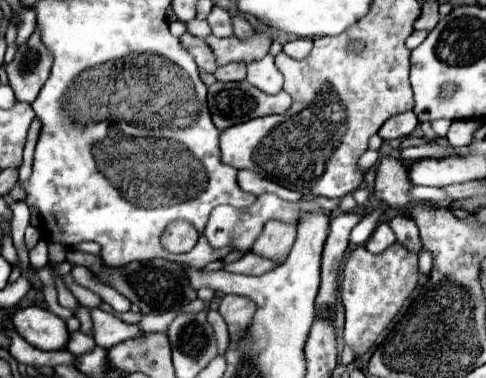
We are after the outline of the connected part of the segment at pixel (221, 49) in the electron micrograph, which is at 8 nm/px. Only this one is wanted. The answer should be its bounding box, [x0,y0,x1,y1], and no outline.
[204,32,272,66]

